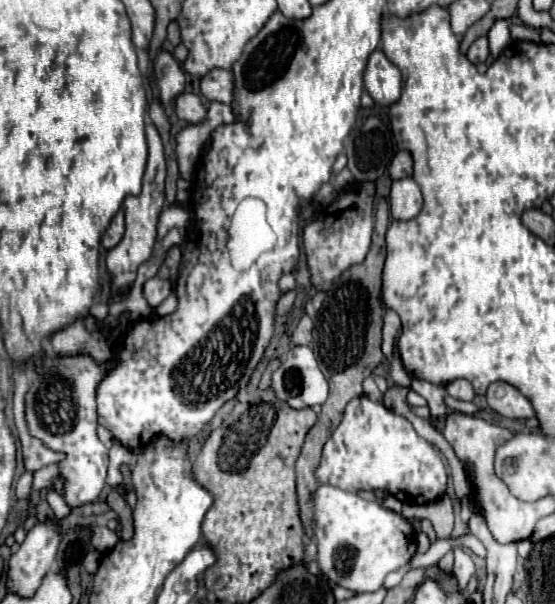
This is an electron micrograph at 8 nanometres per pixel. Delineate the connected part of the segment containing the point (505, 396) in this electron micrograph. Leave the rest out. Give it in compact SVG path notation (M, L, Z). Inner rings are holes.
M496 381L488 387L486 399L496 413L508 419L530 419L536 415L530 401L516 387L502 381Z

